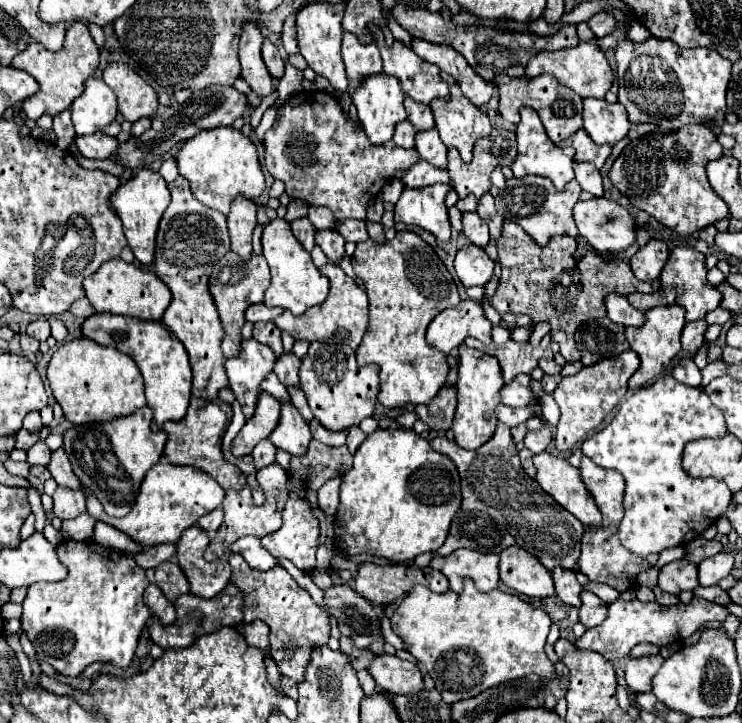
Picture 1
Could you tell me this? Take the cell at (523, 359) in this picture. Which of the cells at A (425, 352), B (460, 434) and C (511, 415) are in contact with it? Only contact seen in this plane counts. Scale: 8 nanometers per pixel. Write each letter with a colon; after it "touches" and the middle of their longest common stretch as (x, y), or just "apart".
A: apart
B: touches (492, 357)
C: apart

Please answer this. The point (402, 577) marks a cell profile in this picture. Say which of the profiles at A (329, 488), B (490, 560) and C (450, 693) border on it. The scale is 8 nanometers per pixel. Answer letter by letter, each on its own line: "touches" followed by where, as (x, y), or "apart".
A: apart
B: touches (442, 573)
C: touches (428, 587)

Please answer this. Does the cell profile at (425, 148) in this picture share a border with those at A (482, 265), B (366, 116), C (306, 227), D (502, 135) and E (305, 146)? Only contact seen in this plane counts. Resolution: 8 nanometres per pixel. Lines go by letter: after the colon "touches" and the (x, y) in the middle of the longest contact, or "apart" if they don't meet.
A: apart
B: apart
C: apart
D: touches (446, 157)
E: touches (417, 153)

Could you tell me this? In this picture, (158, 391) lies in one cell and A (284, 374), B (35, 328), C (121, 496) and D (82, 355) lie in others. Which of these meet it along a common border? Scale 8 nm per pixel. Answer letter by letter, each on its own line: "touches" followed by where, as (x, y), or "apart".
A: apart
B: apart
C: touches (152, 410)
D: touches (128, 357)

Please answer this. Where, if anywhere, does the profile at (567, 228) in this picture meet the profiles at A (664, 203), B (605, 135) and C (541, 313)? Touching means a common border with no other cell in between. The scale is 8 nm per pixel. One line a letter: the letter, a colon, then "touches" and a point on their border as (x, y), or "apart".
A: apart
B: apart
C: touches (533, 239)

